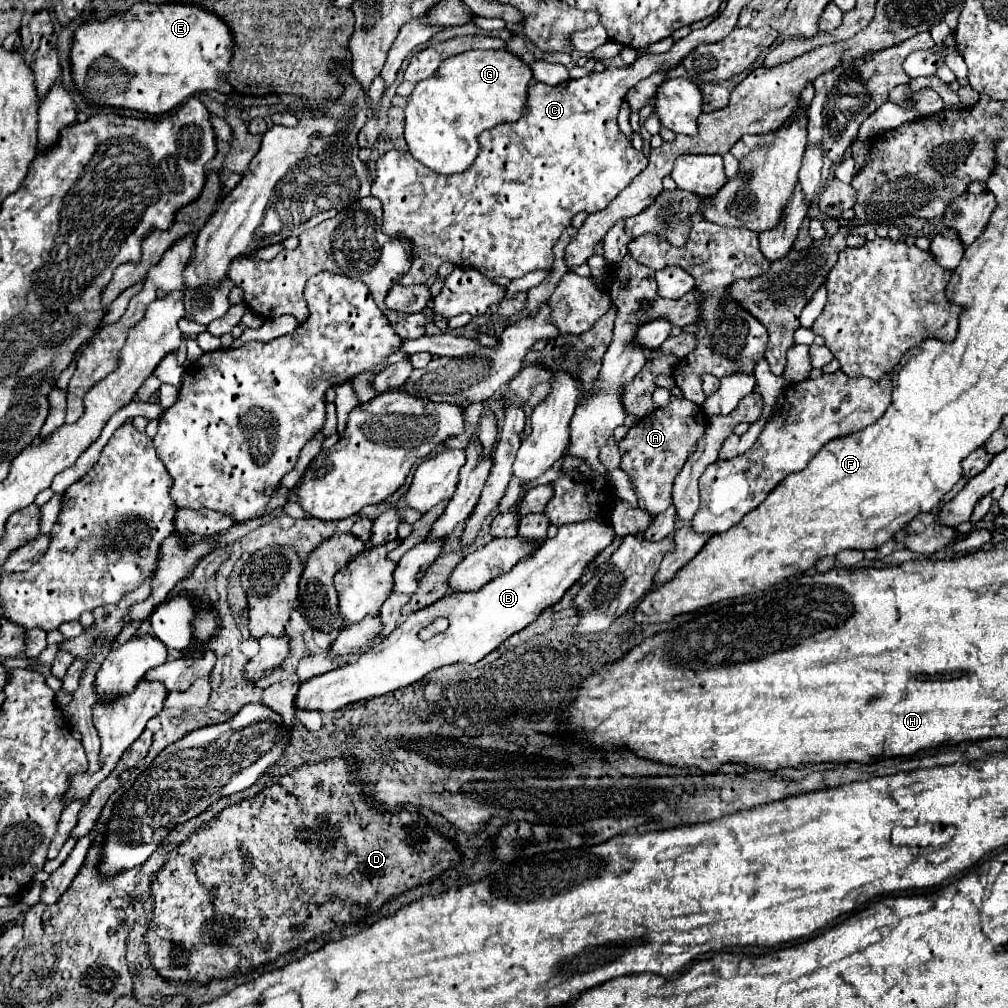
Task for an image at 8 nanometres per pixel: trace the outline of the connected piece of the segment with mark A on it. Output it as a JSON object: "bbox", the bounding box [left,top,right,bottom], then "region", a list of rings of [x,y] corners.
{"bbox":[619,396,705,516],"region":[[[675,396],[671,398],[669,406],[651,412],[651,416],[645,416],[637,426],[629,428],[627,436],[619,442],[621,470],[629,476],[631,484],[633,484],[633,490],[635,490],[637,500],[639,500],[639,508],[649,510],[647,514],[651,514],[651,516],[657,516],[671,504],[673,480],[681,472],[681,468],[687,462],[687,458],[691,456],[691,452],[695,452],[695,444],[703,436],[703,432],[705,432],[703,410],[697,404],[691,404],[687,398],[675,398]]]}

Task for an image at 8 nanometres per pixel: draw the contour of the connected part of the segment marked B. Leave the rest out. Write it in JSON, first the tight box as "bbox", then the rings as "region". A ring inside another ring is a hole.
{"bbox":[295,504,615,712],"region":[[[615,504],[605,512],[599,514],[597,518],[591,520],[583,520],[583,522],[575,522],[575,524],[565,524],[559,528],[555,538],[547,538],[539,552],[535,552],[529,560],[525,560],[523,564],[517,564],[511,572],[491,580],[489,584],[485,584],[483,588],[475,590],[475,592],[453,592],[449,596],[443,596],[441,600],[437,600],[435,604],[407,616],[383,642],[379,642],[377,646],[373,646],[369,652],[361,654],[357,662],[353,664],[345,664],[337,670],[331,670],[327,674],[321,676],[313,676],[311,680],[303,682],[297,694],[297,702],[295,706],[301,710],[319,710],[319,712],[329,712],[329,710],[339,710],[347,704],[365,700],[365,698],[373,698],[373,696],[383,696],[389,694],[397,688],[405,688],[417,680],[421,680],[425,674],[429,674],[431,670],[437,670],[441,666],[447,664],[475,664],[481,658],[485,658],[489,652],[493,652],[501,642],[505,642],[509,636],[521,632],[525,626],[529,626],[531,622],[535,622],[539,618],[539,614],[551,606],[555,606],[563,594],[575,584],[579,582],[579,578],[585,574],[585,570],[589,568],[589,564],[613,542],[615,538],[615,530],[611,526],[611,512],[613,512]],[[437,618],[447,618],[449,626],[447,630],[431,636],[429,640],[421,640],[419,632],[423,628],[427,628],[429,624],[433,624]]]}

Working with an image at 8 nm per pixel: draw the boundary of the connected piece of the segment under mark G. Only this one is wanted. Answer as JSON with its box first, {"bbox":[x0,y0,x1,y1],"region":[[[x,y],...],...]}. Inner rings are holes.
{"bbox":[405,50,531,174],"region":[[[471,50],[447,58],[431,78],[415,86],[405,106],[405,140],[411,156],[437,174],[457,174],[467,170],[479,152],[477,138],[483,130],[489,130],[503,122],[519,120],[523,116],[527,86],[531,78],[531,68],[523,64],[519,56],[507,50]]]}

